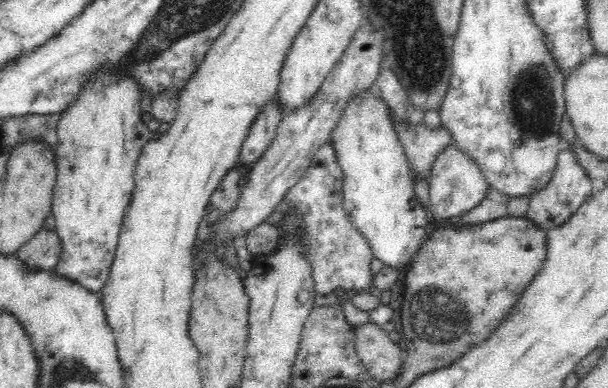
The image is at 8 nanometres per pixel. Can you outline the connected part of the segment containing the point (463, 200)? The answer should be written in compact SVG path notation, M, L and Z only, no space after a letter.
M452 137L450 145L436 156L427 179L430 184L429 216L440 224L452 221L455 217L462 217L464 212L478 205L489 190L488 182L483 176L478 163L458 149Z

